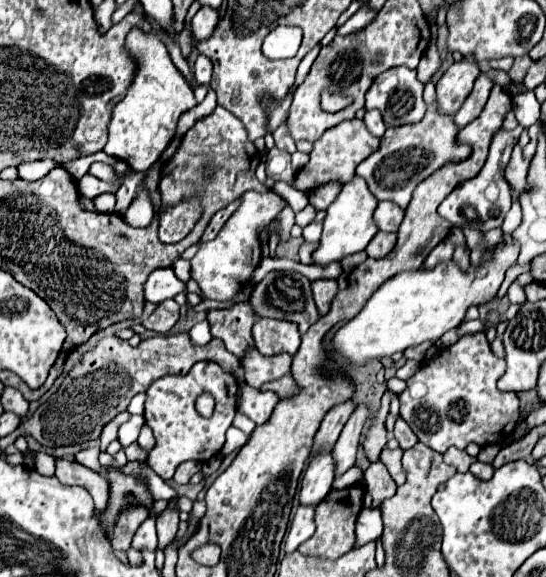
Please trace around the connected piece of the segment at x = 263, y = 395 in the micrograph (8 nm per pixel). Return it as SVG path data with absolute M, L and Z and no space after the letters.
M239 383L237 411L253 419L257 425L263 425L271 417L277 403L279 403L279 397L273 391L259 391L249 387L247 383Z

